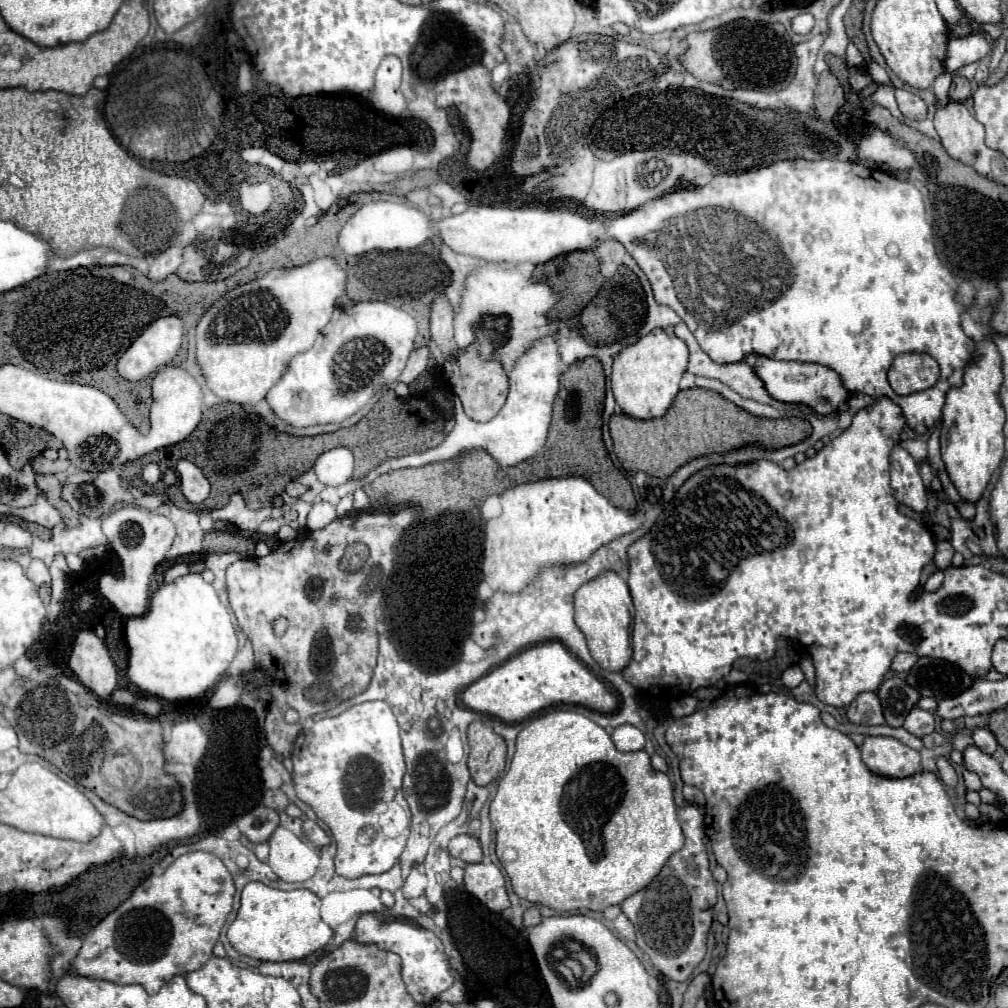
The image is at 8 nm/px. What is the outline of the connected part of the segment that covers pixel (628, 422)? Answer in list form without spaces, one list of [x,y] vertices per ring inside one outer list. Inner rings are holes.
[[[690,388],[690,390],[678,392],[674,404],[662,418],[636,420],[636,418],[624,416],[624,414],[620,414],[620,416],[614,414],[610,420],[610,434],[614,440],[614,452],[616,452],[618,460],[622,462],[624,470],[628,470],[632,474],[644,472],[644,474],[650,474],[656,478],[668,478],[680,466],[688,464],[694,458],[708,456],[712,452],[726,454],[730,450],[738,450],[748,444],[760,444],[766,450],[766,460],[780,464],[782,460],[786,460],[798,452],[806,452],[820,438],[832,434],[838,428],[838,422],[834,418],[822,418],[818,414],[810,416],[810,424],[800,418],[786,418],[786,420],[758,418],[758,416],[752,416],[746,410],[738,408],[736,404],[728,402],[726,398],[720,398],[720,394],[716,394],[712,390]],[[784,446],[788,446],[788,448],[784,448]],[[778,448],[782,448],[782,450],[778,450]],[[768,450],[776,450],[776,452],[768,452]]]

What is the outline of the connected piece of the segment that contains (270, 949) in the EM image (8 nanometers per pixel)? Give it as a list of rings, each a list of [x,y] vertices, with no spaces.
[[[248,882],[240,896],[240,910],[228,928],[230,944],[242,954],[268,962],[290,962],[322,950],[334,936],[320,918],[320,898],[306,888],[278,890],[262,882]]]

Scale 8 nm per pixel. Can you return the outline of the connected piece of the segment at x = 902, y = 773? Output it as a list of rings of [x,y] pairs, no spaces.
[[[868,736],[860,754],[866,768],[876,776],[906,778],[920,772],[920,754],[896,738]]]

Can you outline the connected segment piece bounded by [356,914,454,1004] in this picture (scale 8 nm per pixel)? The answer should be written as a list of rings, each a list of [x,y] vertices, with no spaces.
[[[364,914],[356,924],[356,940],[364,944],[374,942],[382,950],[392,950],[402,958],[402,978],[406,982],[410,996],[418,1004],[430,1004],[432,1000],[436,1000],[440,992],[448,990],[454,982],[454,972],[448,964],[440,938],[426,928],[420,928],[406,920],[394,920],[392,924],[384,924],[378,916]]]

